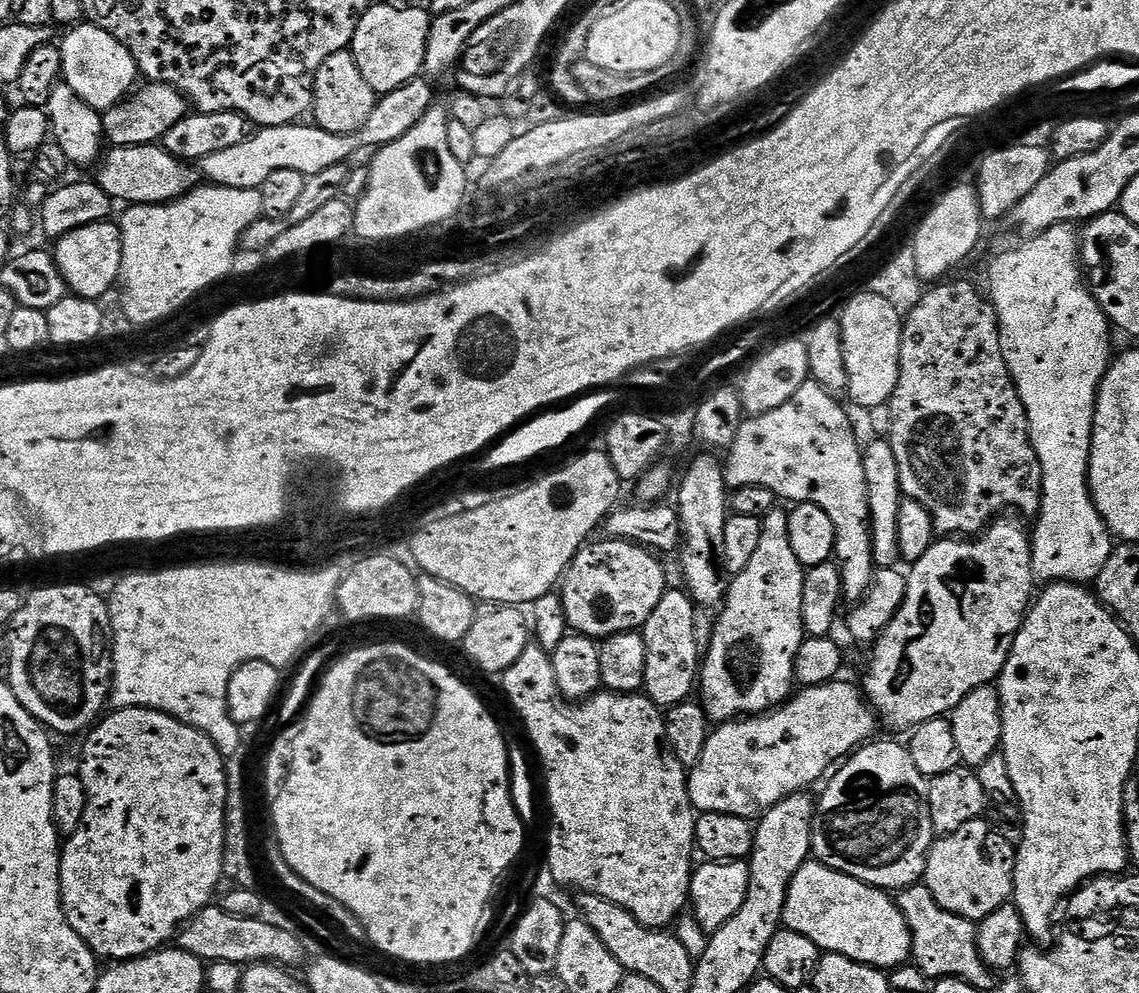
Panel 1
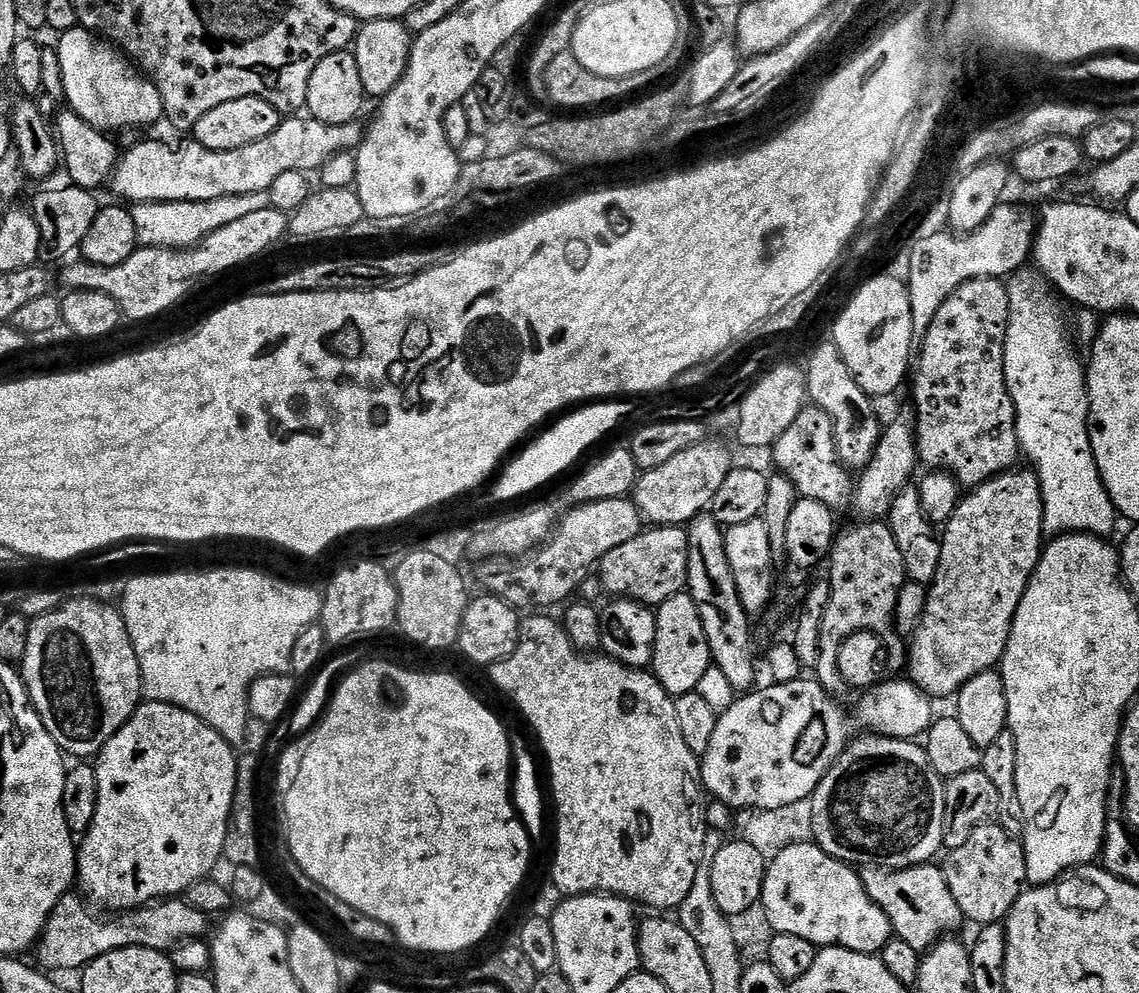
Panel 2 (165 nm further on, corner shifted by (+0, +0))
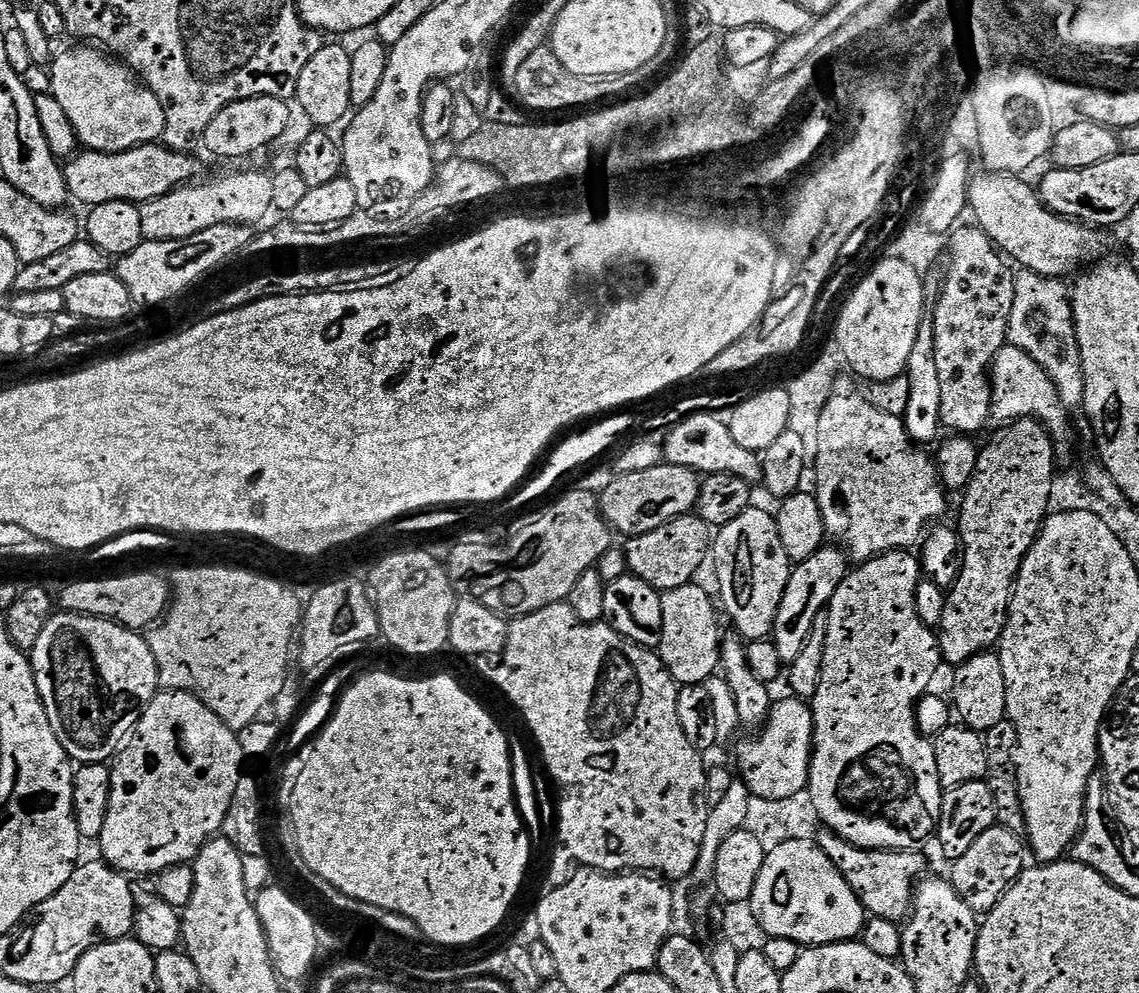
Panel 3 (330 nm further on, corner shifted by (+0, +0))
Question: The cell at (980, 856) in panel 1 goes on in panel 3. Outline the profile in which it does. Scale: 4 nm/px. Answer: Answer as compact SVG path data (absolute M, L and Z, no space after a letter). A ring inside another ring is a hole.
M997 826L986 830L962 858L951 861L952 876L950 883L955 892L960 895L962 902L970 906L970 910L977 914L987 914L998 906L1000 899L1008 892L1009 886L1019 878L1026 867L1026 844L1017 833L1006 827Z

